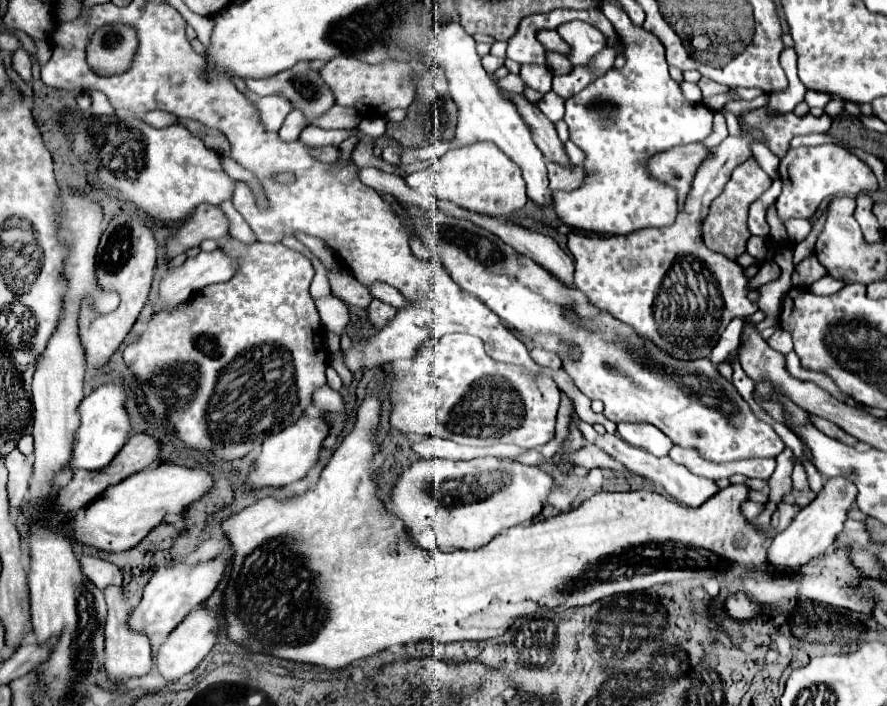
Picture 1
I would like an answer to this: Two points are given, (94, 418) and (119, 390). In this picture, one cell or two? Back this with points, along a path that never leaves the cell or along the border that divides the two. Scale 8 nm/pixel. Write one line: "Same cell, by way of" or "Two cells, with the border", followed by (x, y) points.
Same cell, by way of (108, 408)

